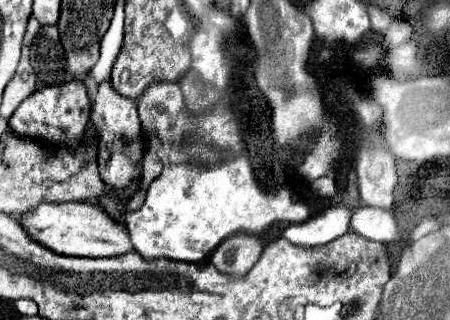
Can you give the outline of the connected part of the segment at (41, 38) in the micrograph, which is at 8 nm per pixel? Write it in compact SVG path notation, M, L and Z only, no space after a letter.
M41 27L31 45L31 65L43 85L63 85L71 79L57 27Z

